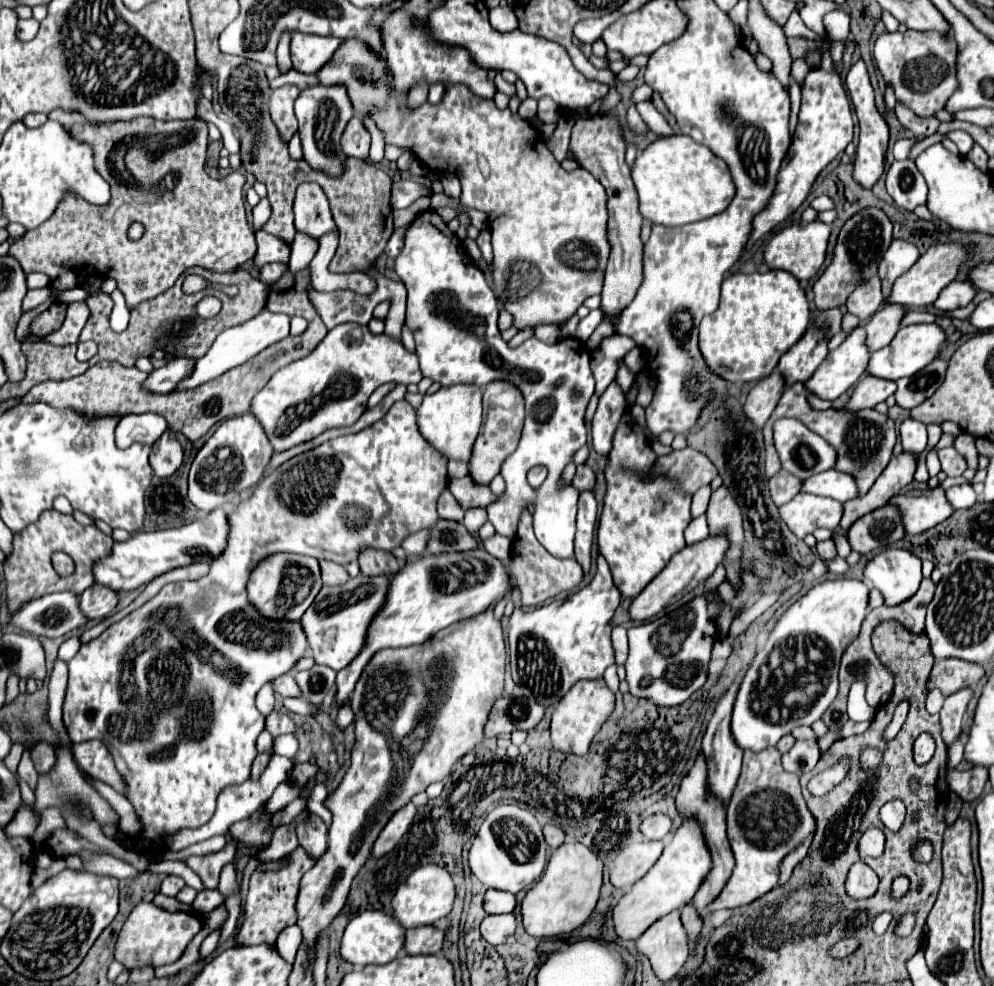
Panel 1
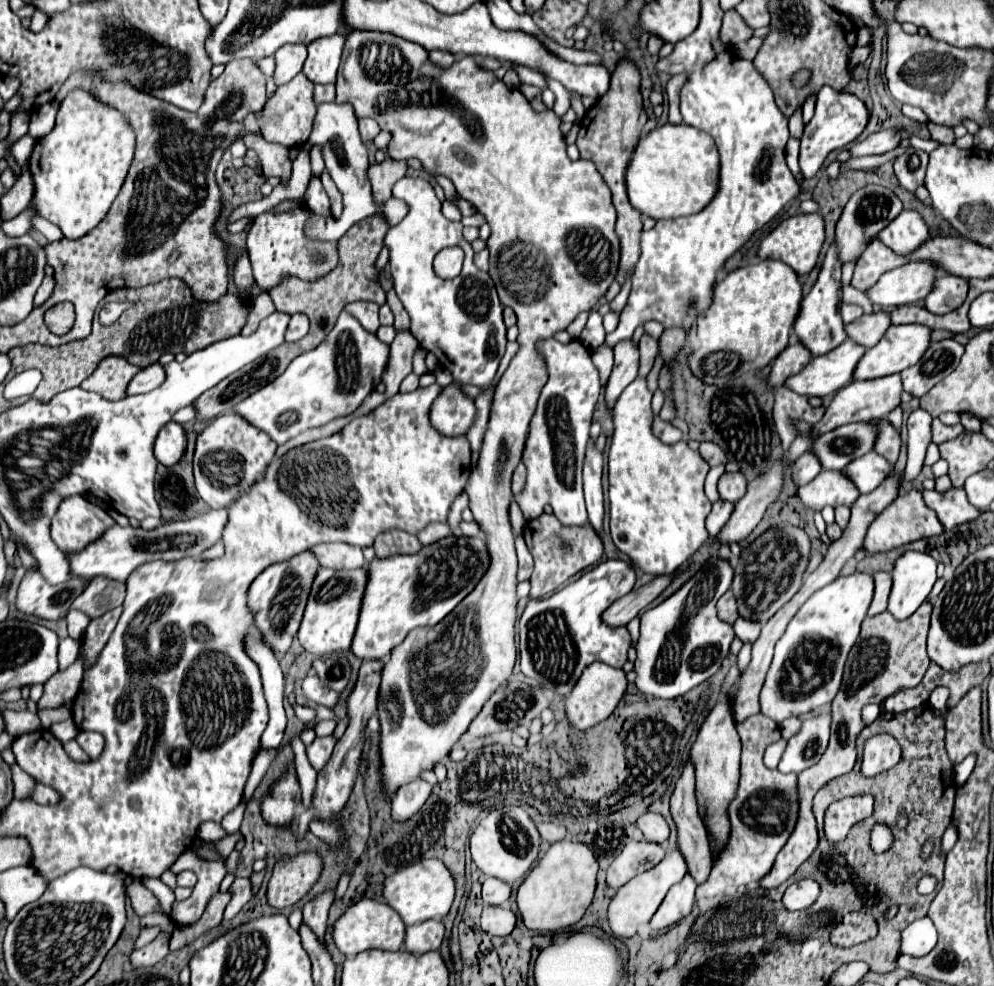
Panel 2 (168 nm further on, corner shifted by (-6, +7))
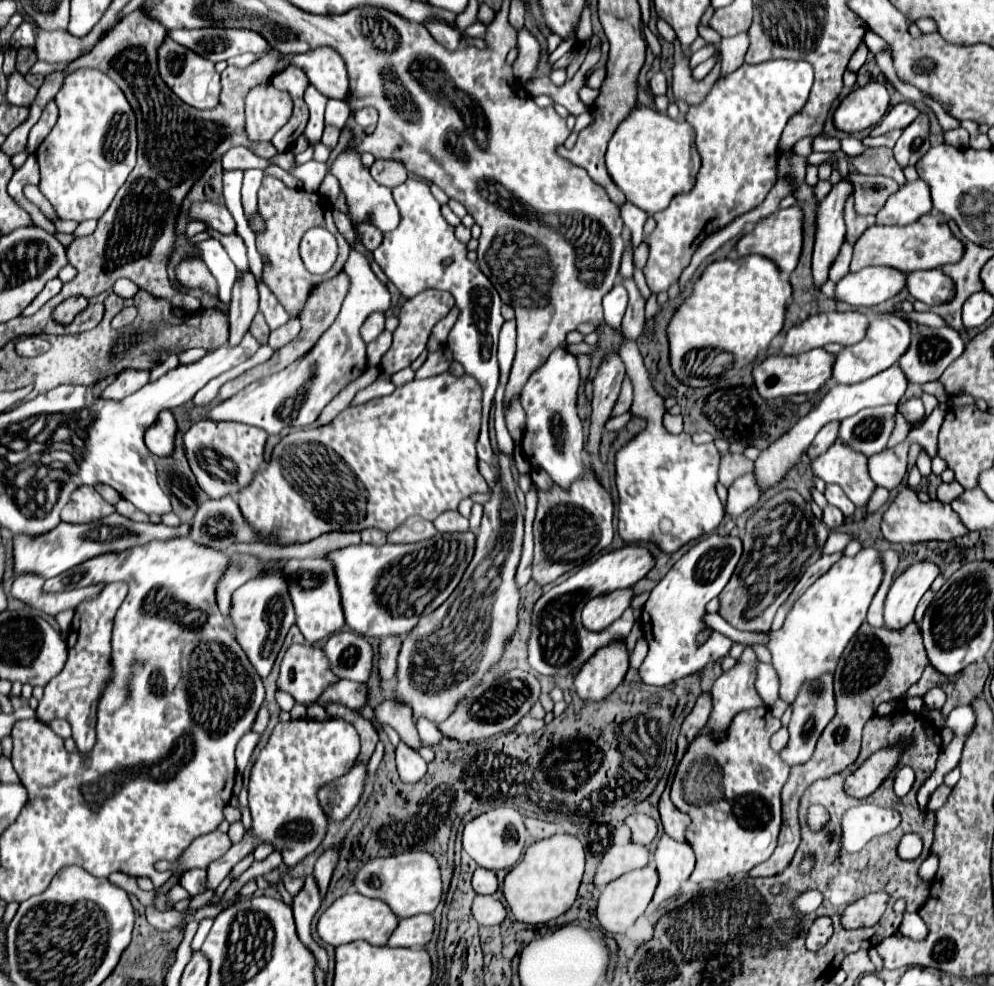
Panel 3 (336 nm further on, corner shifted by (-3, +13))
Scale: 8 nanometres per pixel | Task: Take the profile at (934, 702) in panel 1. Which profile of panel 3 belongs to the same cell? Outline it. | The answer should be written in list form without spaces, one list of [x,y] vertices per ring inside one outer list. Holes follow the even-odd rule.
[[[934,686],[934,688],[928,690],[926,696],[924,696],[924,704],[926,704],[928,708],[942,708],[944,700],[946,700],[946,694],[944,694],[944,690],[942,690],[940,686]]]

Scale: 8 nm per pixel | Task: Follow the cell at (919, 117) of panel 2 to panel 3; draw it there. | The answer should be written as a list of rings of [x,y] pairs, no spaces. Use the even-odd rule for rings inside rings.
[[[923,99],[922,102],[935,113],[943,130],[960,127],[960,121],[948,115],[937,102],[934,102],[931,99]]]

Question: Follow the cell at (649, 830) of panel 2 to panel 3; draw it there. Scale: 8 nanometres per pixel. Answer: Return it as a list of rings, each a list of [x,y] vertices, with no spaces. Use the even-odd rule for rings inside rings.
[[[632,814],[626,818],[626,824],[632,830],[632,840],[640,842],[644,846],[650,846],[658,834],[658,824],[648,814]]]

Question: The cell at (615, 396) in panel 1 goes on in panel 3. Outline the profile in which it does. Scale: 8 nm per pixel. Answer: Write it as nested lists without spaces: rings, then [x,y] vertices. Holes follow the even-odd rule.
[[[634,278],[622,280],[622,284],[626,286],[628,296],[630,296],[626,314],[622,318],[622,336],[630,338],[630,340],[638,340],[638,336],[644,330],[644,300],[642,300],[642,296],[636,290]]]

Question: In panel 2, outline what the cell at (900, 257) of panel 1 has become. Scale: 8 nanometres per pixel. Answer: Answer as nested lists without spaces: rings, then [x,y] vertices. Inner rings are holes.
[[[903,210],[901,216],[891,220],[891,224],[887,224],[883,232],[879,232],[879,238],[897,254],[909,254],[929,238],[929,232],[919,212]]]

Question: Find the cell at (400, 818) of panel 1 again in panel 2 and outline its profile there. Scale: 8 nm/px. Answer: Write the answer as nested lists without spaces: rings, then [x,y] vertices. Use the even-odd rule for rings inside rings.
[[[423,778],[399,786],[393,796],[393,818],[399,822],[409,820],[411,814],[415,814],[425,804],[429,794],[431,794],[431,784],[425,782]]]

